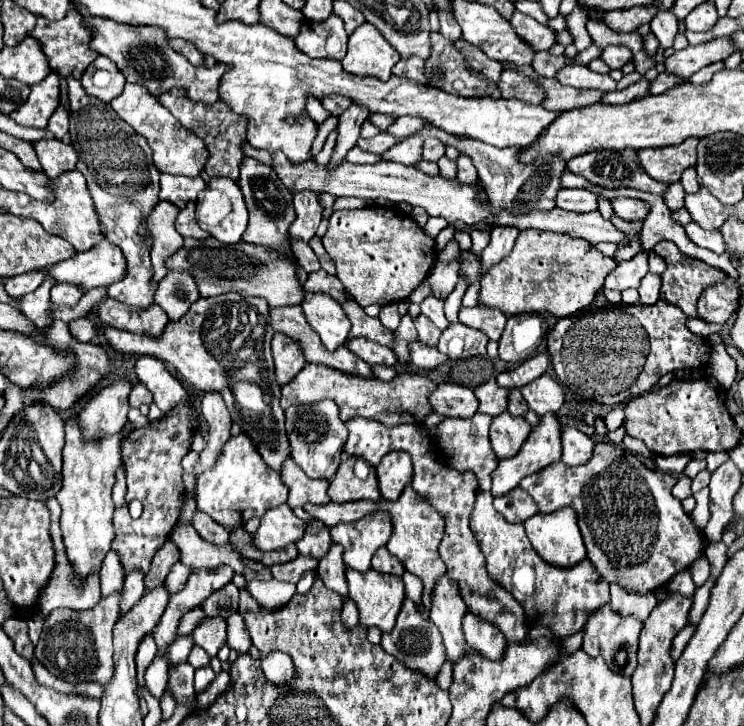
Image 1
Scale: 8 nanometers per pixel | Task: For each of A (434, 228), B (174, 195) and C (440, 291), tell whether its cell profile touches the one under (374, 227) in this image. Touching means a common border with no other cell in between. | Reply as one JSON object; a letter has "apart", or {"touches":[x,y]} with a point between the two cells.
{"A":{"touches":[426,233]},"B":"apart","C":{"touches":[429,270]}}

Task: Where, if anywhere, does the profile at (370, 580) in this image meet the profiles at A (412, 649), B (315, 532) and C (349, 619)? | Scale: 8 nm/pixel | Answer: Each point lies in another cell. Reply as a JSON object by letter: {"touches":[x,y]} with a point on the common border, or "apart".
{"A":{"touches":[396,617]},"B":"apart","C":{"touches":[357,608]}}

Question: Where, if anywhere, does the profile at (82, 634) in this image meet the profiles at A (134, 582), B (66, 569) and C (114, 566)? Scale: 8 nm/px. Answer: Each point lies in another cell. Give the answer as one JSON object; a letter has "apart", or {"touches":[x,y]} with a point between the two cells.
{"A":{"touches":[120,601]},"B":{"touches":[74,609]},"C":{"touches":[111,593]}}

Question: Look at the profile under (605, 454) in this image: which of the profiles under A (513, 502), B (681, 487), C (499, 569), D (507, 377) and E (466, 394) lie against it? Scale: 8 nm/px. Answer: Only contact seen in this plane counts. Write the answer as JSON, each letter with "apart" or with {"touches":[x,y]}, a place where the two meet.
{"A":{"touches":[531,498]},"B":{"touches":[671,490]},"C":{"touches":[597,571]},"D":"apart","E":"apart"}

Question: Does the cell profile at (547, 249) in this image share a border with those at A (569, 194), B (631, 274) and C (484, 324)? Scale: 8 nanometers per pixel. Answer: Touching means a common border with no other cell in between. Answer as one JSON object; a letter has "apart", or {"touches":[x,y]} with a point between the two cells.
{"A":"apart","B":{"touches":[607,274]},"C":{"touches":[495,307]}}

